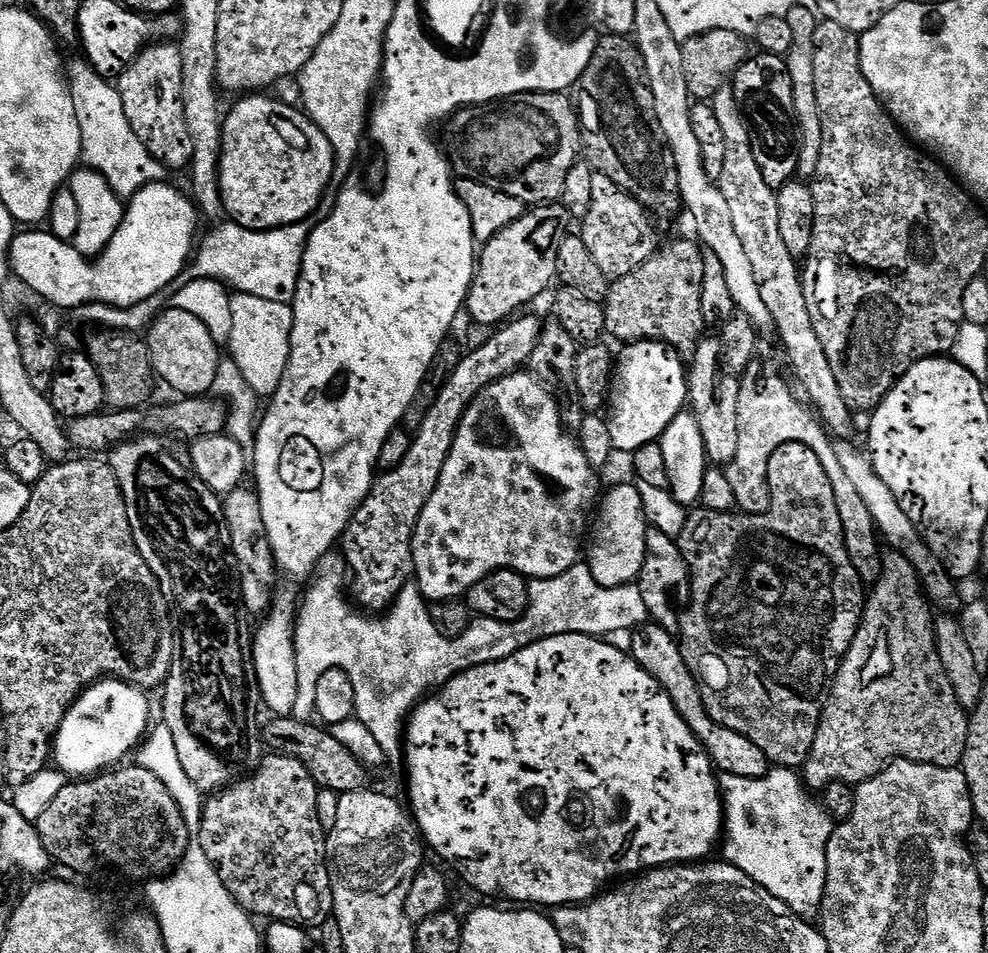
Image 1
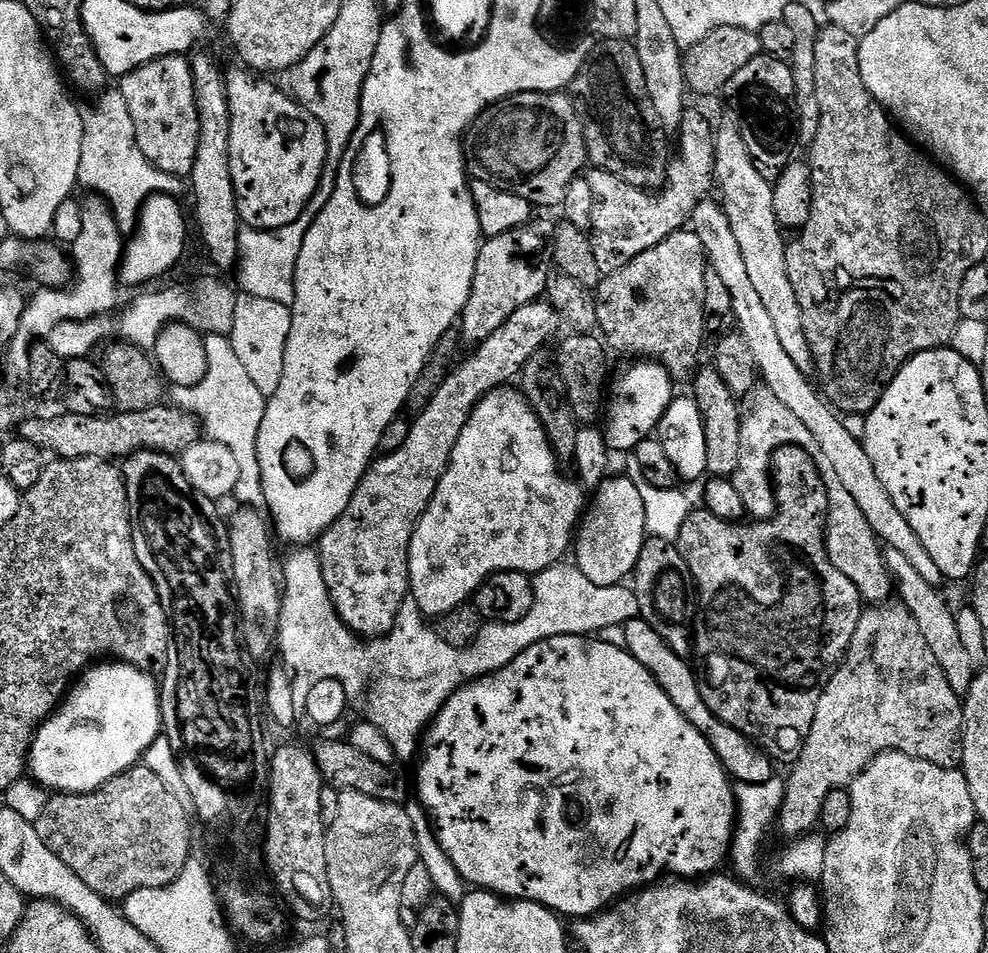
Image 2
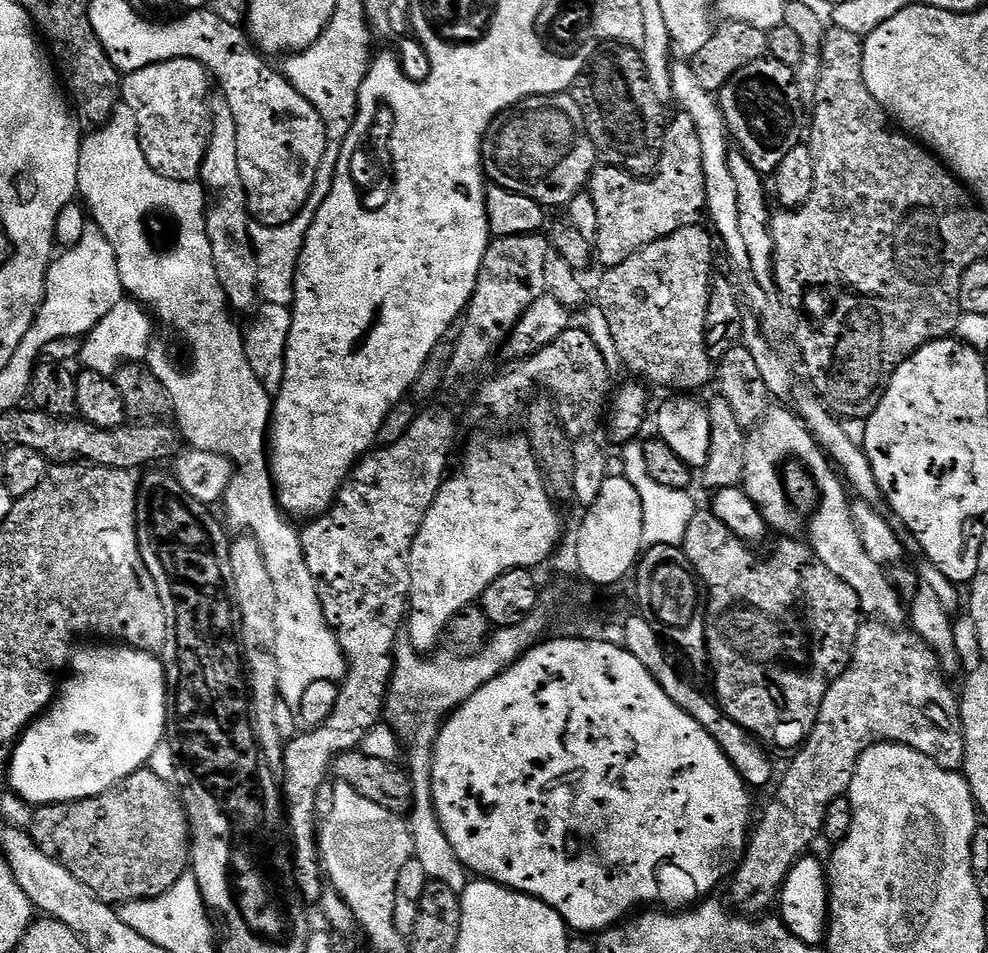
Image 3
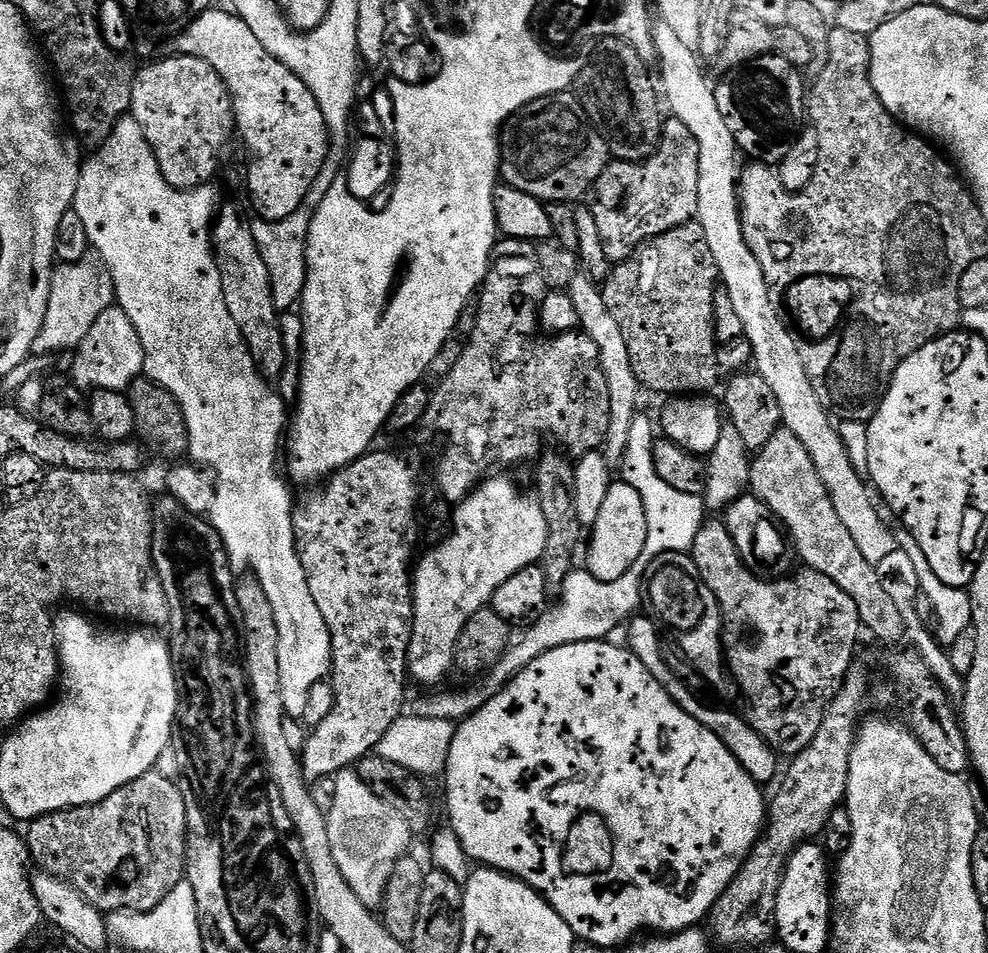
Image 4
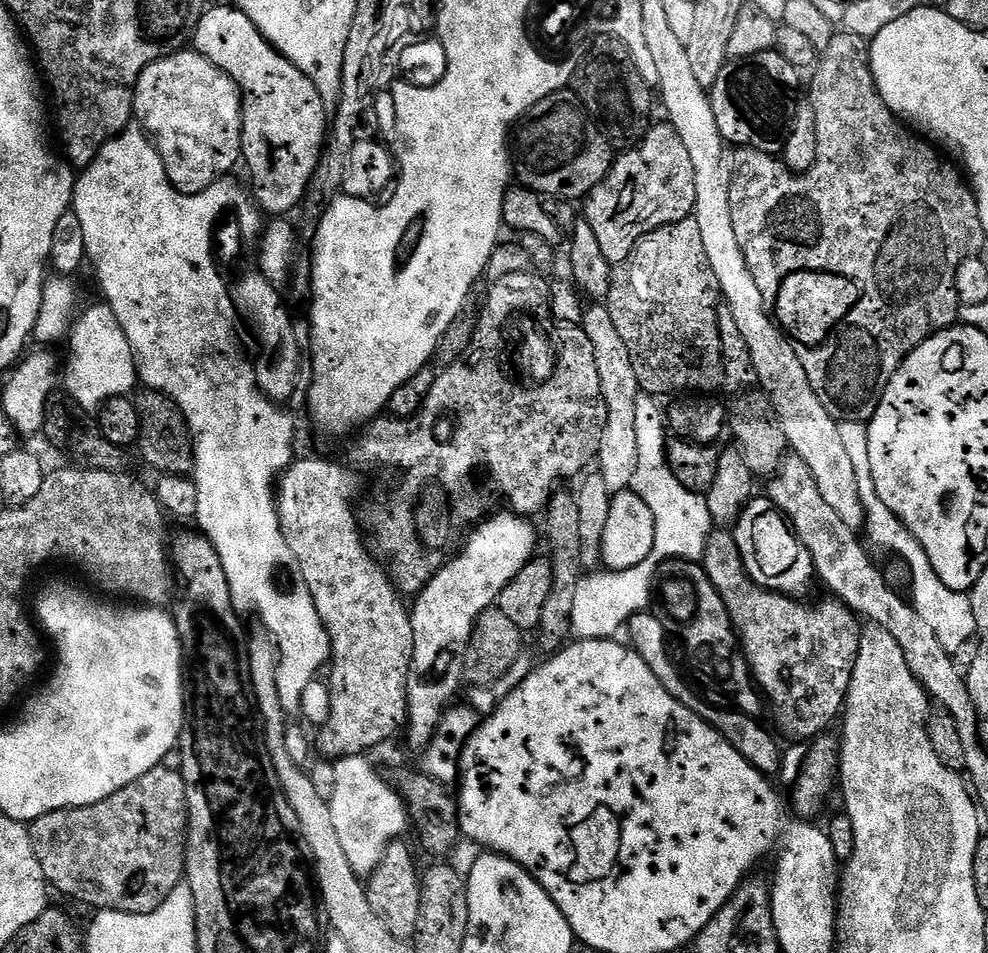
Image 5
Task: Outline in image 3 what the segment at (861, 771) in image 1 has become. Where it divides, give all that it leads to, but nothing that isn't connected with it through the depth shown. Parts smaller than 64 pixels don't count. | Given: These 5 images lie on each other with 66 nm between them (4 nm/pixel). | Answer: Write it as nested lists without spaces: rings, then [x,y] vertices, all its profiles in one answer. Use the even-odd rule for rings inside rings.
[[[879,622],[861,623],[860,633],[856,635],[856,645],[852,647],[852,661],[826,690],[826,698],[822,698],[822,706],[818,710],[812,733],[793,755],[797,756],[785,770],[780,785],[779,780],[775,785],[776,797],[765,806],[761,816],[759,813],[751,829],[744,858],[736,865],[736,871],[731,877],[731,903],[741,913],[764,914],[771,909],[768,908],[771,904],[773,907],[777,903],[792,865],[811,849],[808,847],[816,839],[821,839],[826,809],[830,807],[830,802],[834,802],[834,798],[847,793],[854,770],[871,744],[905,744],[926,754],[926,758],[938,762],[938,766],[946,770],[955,772],[963,769],[964,731],[957,693],[952,693],[952,688],[948,685],[949,677],[942,671],[936,652],[930,650],[930,646],[926,646],[926,642],[922,642],[922,638],[915,632],[903,632],[904,630],[900,626]]]

